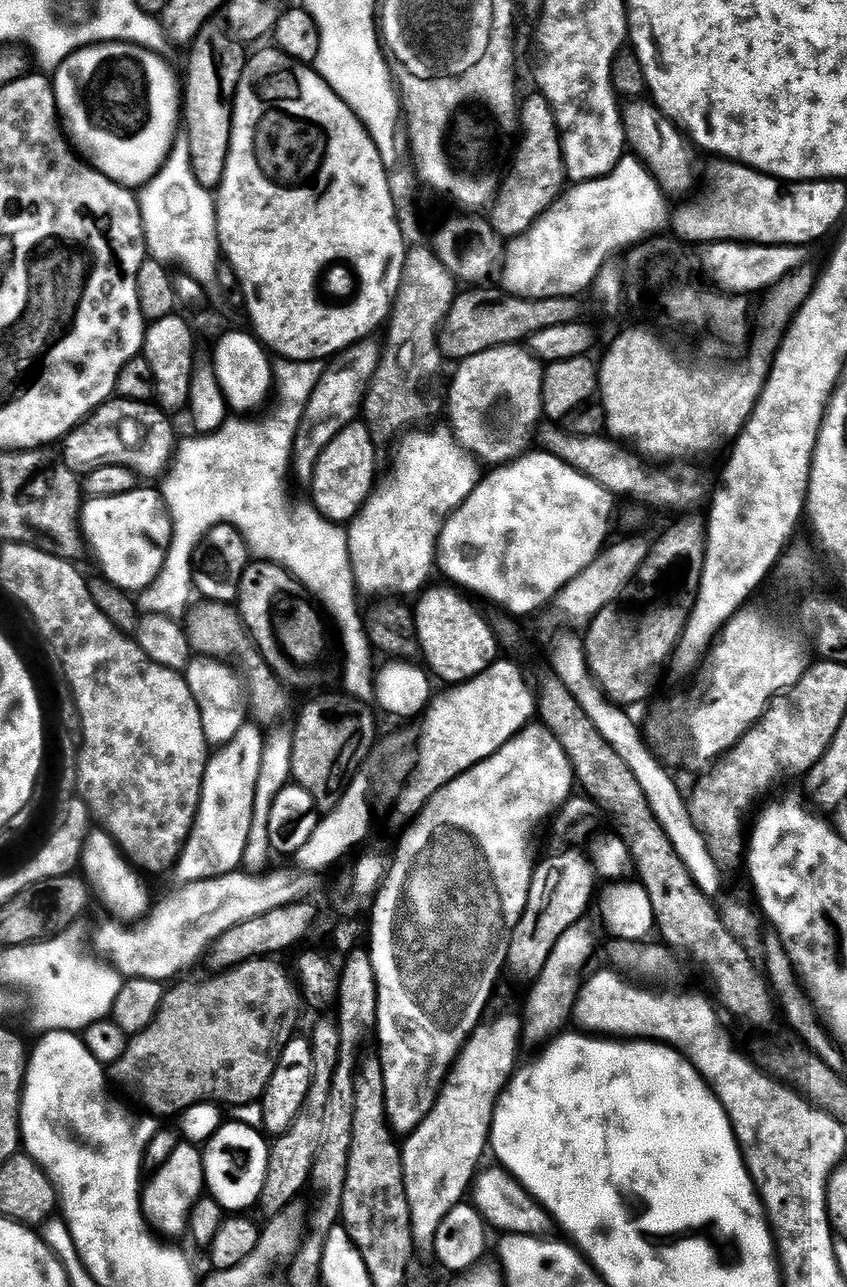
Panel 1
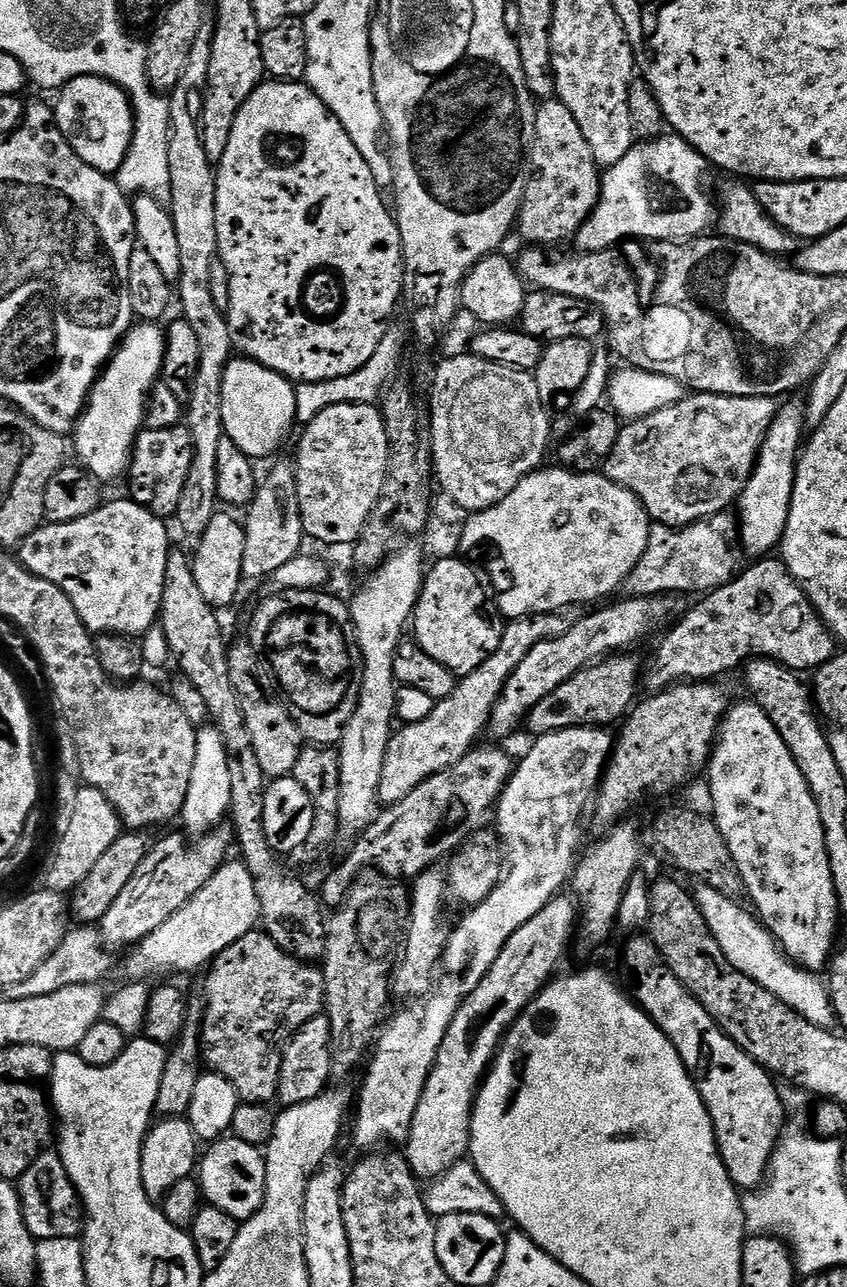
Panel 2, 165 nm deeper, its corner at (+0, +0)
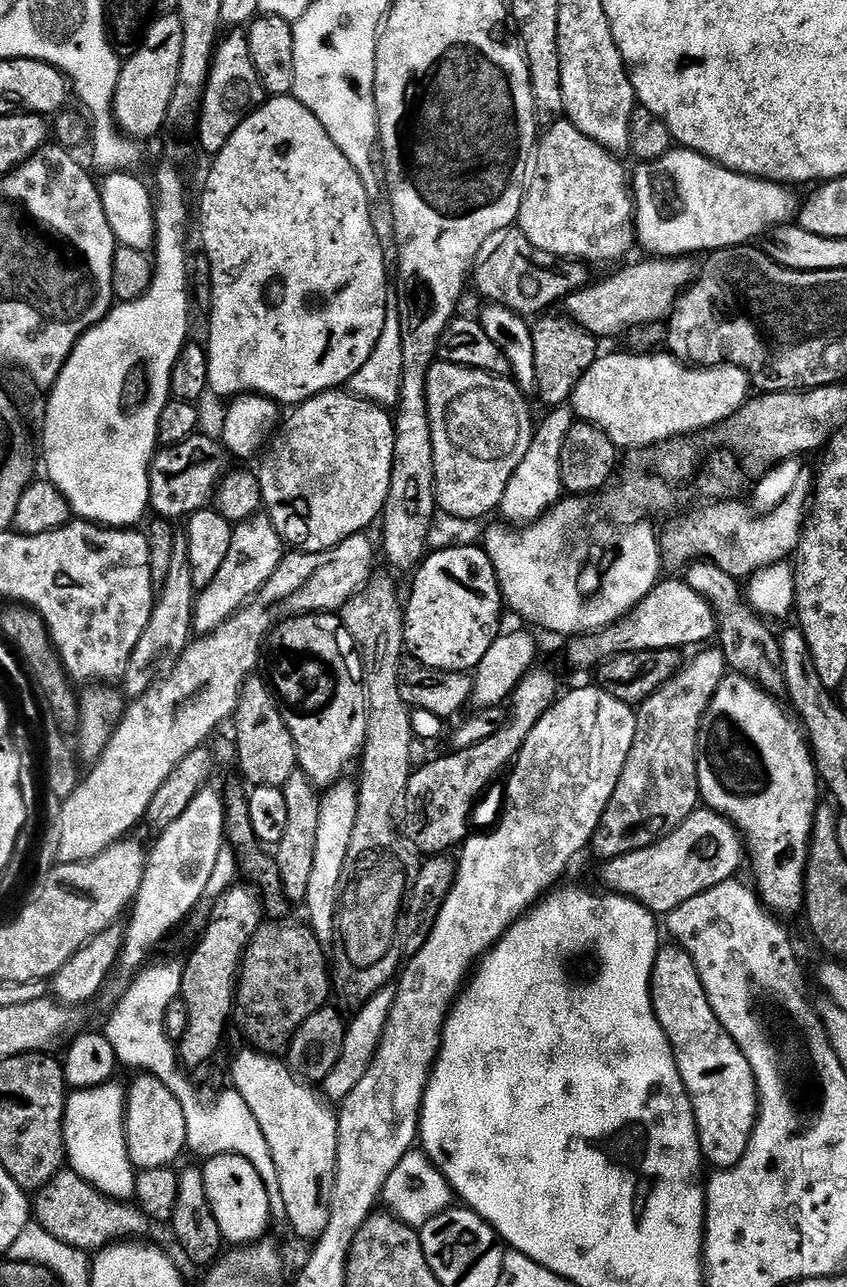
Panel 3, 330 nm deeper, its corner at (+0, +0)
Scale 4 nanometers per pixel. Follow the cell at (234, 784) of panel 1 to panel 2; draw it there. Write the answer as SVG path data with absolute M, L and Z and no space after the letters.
M217 826L203 833L193 848L187 848L180 836L157 839L146 862L142 862L142 866L138 866L138 871L134 873L134 878L130 878L126 890L118 894L114 906L110 906L110 910L106 910L104 917L98 921L105 945L135 946L154 930L158 930L158 926L162 926L166 918L182 910L182 906L186 906L186 902L190 902L190 898L194 898L194 894L198 894L198 890L202 890L202 886L206 886L206 882L210 882L210 878L229 859L228 847L231 844L233 847L234 832L231 827L226 827L228 826Z

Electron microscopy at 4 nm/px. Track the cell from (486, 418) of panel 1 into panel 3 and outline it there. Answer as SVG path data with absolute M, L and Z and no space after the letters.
M437 362L426 378L428 418L432 427L434 474L436 475L436 502L439 511L448 512L458 519L479 521L499 509L507 483L518 470L530 449L534 423L524 409L522 395L511 379L491 376L476 368L463 368L457 364Z

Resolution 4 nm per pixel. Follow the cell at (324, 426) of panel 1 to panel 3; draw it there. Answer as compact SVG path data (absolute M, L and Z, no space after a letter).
M257 514L244 523L237 523L232 529L230 550L227 551L222 566L219 567L213 581L199 589L195 597L195 631L200 631L200 634L211 634L223 628L249 601L259 595L278 570L285 555L278 530L274 530L272 519L267 514Z

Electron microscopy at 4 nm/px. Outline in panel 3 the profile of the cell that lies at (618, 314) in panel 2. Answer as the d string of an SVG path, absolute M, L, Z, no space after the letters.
M513 226L498 230L498 234L490 234L490 238L482 242L482 250L478 250L470 276L474 284L476 280L476 288L488 299L486 301L493 305L504 305L523 318L536 318L547 313L555 300L563 301L569 287L562 273L543 268L539 259L541 257L526 234Z

